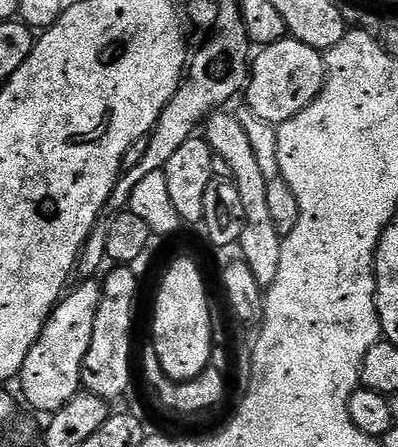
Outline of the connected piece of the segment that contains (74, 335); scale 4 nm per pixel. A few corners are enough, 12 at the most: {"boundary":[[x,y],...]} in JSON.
{"boundary":[[103,287],[72,288],[29,351],[22,400],[56,413],[81,389]]}

